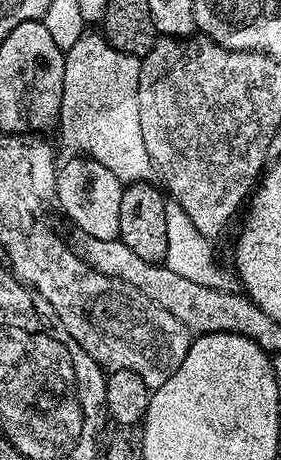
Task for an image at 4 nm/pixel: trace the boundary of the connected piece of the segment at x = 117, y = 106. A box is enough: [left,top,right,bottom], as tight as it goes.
[57,33,155,184]

